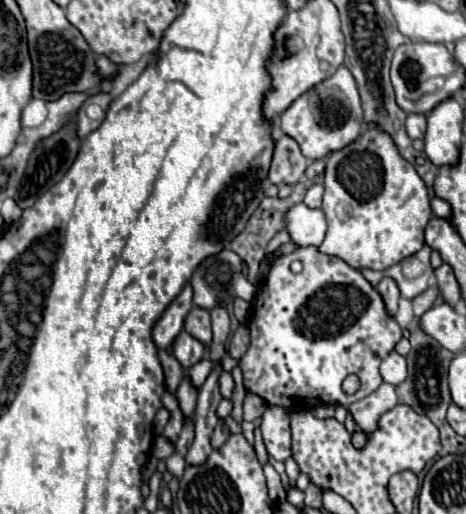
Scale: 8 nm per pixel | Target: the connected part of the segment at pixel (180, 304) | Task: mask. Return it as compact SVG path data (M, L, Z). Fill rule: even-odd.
M188 283L180 291L180 295L166 307L166 311L162 313L162 317L156 321L156 325L152 329L156 347L170 349L170 341L174 341L174 337L182 331L184 317L186 317L186 313L190 309L192 309L192 287Z

